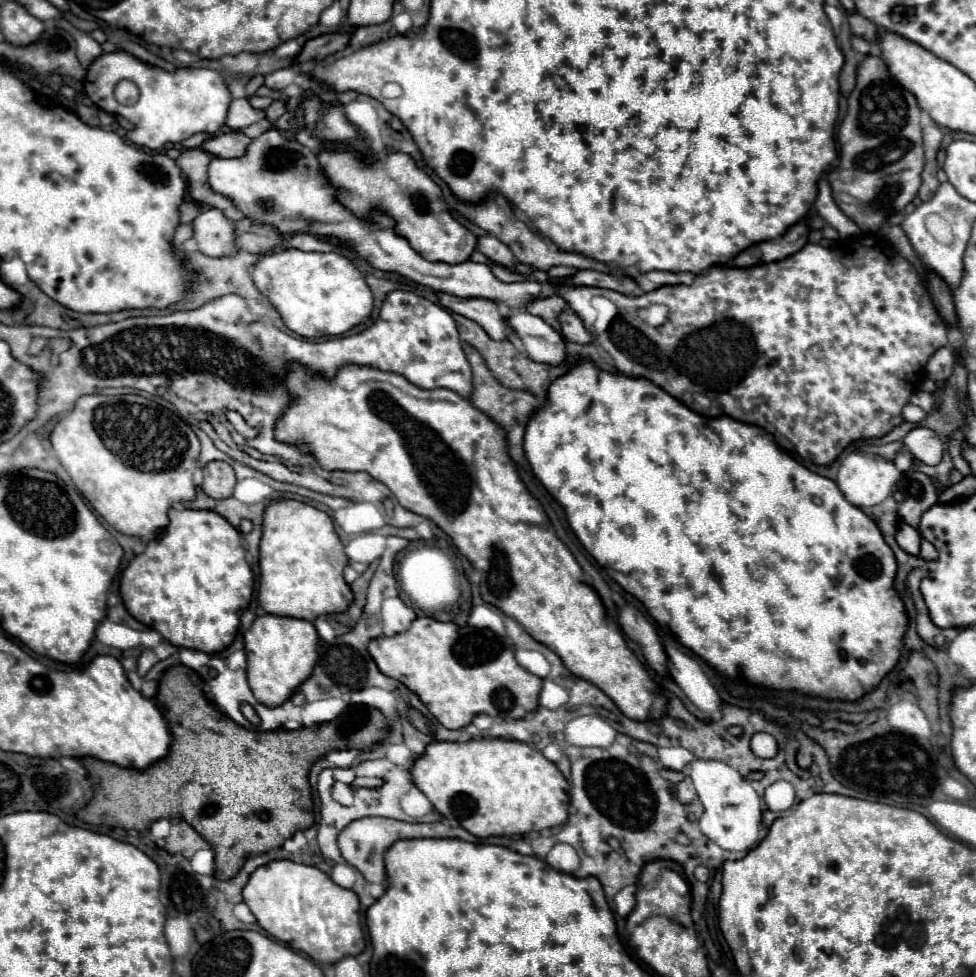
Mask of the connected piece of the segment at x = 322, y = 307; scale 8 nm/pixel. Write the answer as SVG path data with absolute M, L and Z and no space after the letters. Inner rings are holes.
M295 248L265 254L253 266L257 290L275 306L283 324L305 338L337 336L363 324L373 310L373 294L349 258L337 252L301 252Z

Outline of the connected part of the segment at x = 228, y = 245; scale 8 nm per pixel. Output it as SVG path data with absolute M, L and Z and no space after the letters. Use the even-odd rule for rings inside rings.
M205 210L191 222L191 226L199 252L207 256L227 256L237 252L233 242L233 224L221 214L221 210Z

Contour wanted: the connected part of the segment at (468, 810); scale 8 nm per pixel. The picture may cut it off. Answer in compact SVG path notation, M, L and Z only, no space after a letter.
M473 738L467 742L431 742L425 748L425 754L413 762L411 778L443 818L457 820L459 826L477 838L541 832L545 828L565 824L569 816L569 784L559 768L539 750L515 740Z

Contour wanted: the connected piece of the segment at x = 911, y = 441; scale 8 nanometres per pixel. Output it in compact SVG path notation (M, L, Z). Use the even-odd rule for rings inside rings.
M913 428L903 438L903 444L913 454L913 458L925 464L939 464L943 456L943 446L945 446L941 438L929 428Z

